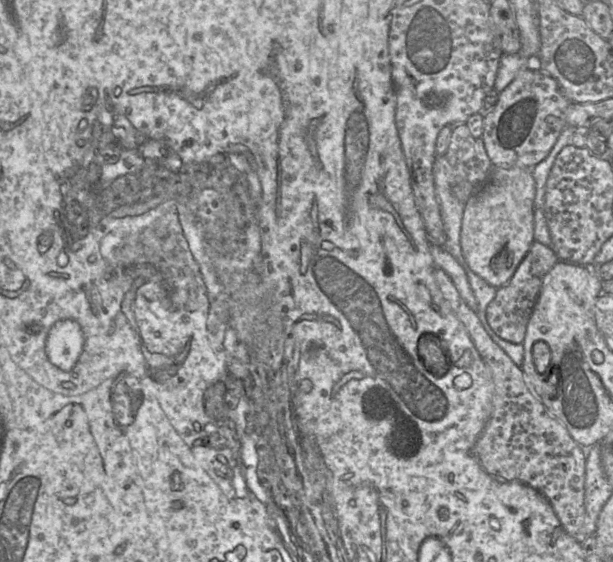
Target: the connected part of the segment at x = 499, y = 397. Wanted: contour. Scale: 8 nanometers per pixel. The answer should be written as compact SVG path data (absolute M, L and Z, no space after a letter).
M435 267L434 277L444 298L492 372L493 410L474 446L476 458L491 476L504 481L518 481L539 491L549 501L564 530L582 543L587 538L584 523L587 448L576 443L564 425L550 415L531 393L521 367L492 340L477 313L461 298L448 274Z

